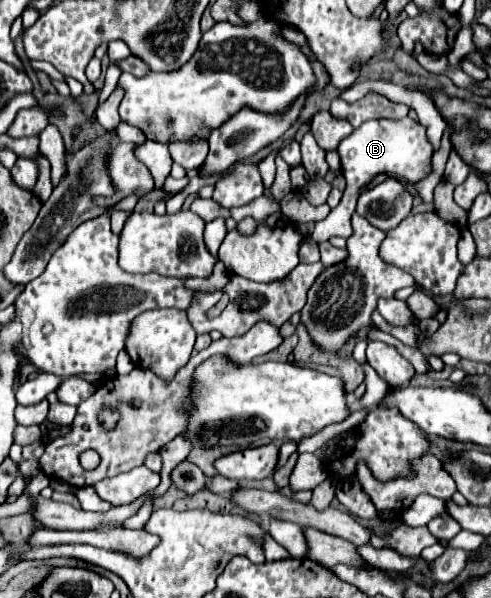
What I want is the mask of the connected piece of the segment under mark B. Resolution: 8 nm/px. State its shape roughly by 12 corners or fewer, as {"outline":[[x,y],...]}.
{"outline":[[369,120],[337,148],[347,190],[311,238],[349,238],[359,190],[381,172],[431,172],[425,128]]}

